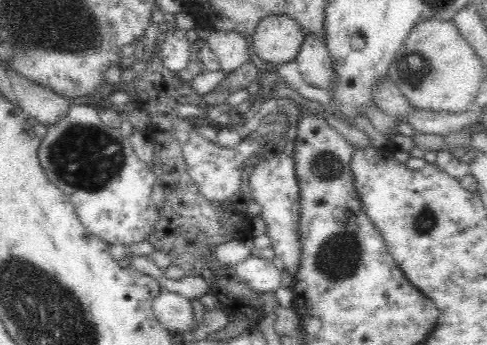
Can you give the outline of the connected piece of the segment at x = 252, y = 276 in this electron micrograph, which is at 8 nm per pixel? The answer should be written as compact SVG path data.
M254 252L249 258L235 266L239 280L243 281L250 290L267 294L280 288L281 270L272 261L267 261Z

